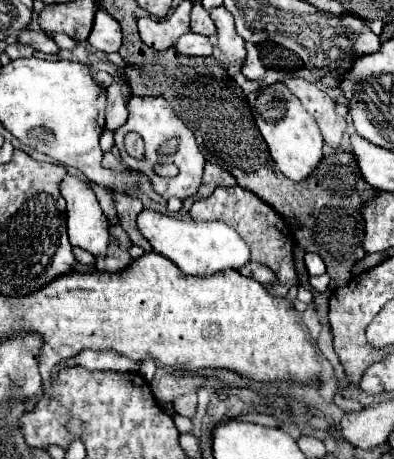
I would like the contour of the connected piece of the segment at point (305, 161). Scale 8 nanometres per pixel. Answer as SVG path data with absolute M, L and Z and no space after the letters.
M279 82L263 86L257 92L249 94L249 106L277 168L293 182L305 180L323 158L323 138L315 118L303 108L303 104L291 94L291 90Z

